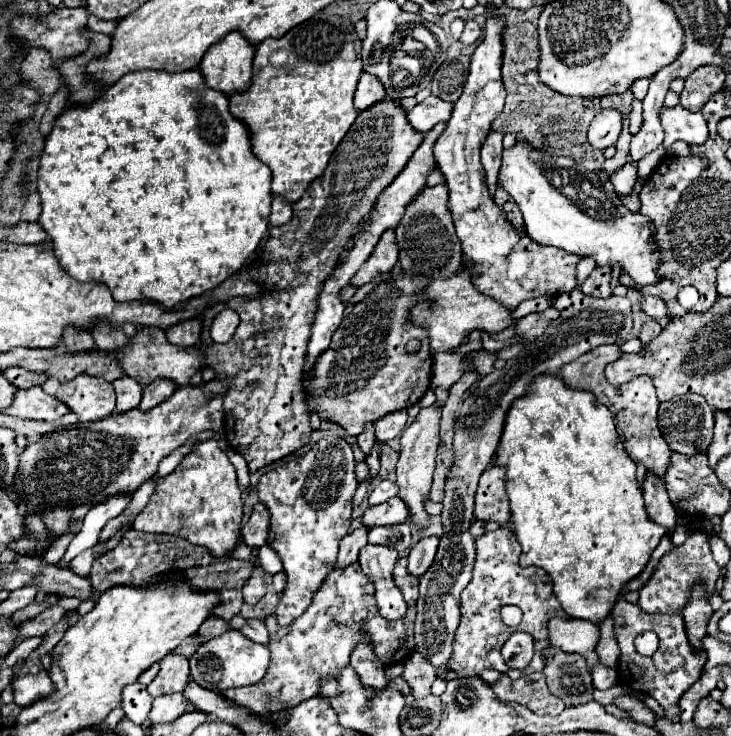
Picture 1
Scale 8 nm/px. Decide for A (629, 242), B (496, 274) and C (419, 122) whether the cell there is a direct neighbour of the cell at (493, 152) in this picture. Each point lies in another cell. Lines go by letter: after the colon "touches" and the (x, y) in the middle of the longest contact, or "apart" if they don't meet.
A: touches (500, 167)
B: touches (483, 166)
C: apart

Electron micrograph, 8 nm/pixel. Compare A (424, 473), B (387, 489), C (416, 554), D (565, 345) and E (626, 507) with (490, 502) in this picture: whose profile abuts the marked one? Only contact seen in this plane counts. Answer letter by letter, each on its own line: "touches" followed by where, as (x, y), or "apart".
A: apart
B: apart
C: apart
D: touches (477, 488)
E: touches (505, 489)

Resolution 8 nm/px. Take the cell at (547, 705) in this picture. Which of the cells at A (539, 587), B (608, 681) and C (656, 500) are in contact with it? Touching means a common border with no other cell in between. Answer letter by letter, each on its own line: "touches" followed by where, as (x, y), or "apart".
A: touches (534, 673)
B: apart
C: apart

